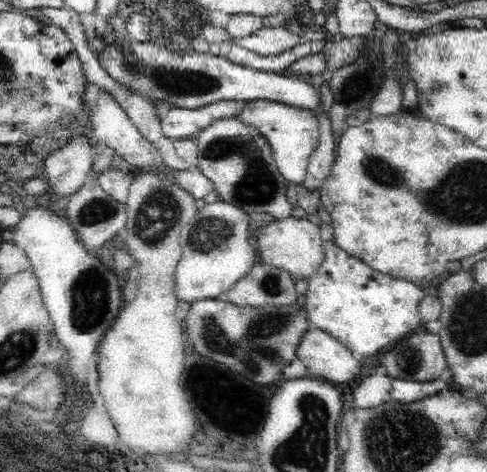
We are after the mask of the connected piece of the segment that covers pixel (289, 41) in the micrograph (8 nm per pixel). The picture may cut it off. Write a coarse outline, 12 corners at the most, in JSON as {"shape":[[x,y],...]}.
{"shape":[[260,29],[242,39],[258,55],[278,55],[296,47],[286,29]]}

